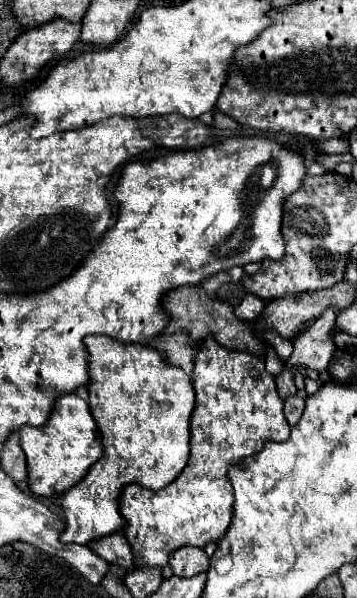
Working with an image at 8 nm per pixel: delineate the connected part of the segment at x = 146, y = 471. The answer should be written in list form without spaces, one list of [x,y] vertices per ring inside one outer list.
[[[90,335],[84,339],[84,343],[88,349],[90,363],[90,409],[102,435],[104,455],[88,469],[88,473],[74,487],[60,495],[60,505],[66,515],[66,529],[60,535],[60,539],[62,543],[90,545],[92,541],[126,527],[126,521],[122,521],[118,505],[120,493],[126,485],[138,483],[146,487],[166,487],[182,473],[190,455],[188,439],[190,419],[196,407],[196,393],[192,389],[190,377],[182,369],[168,365],[152,345],[126,345],[106,335]]]

